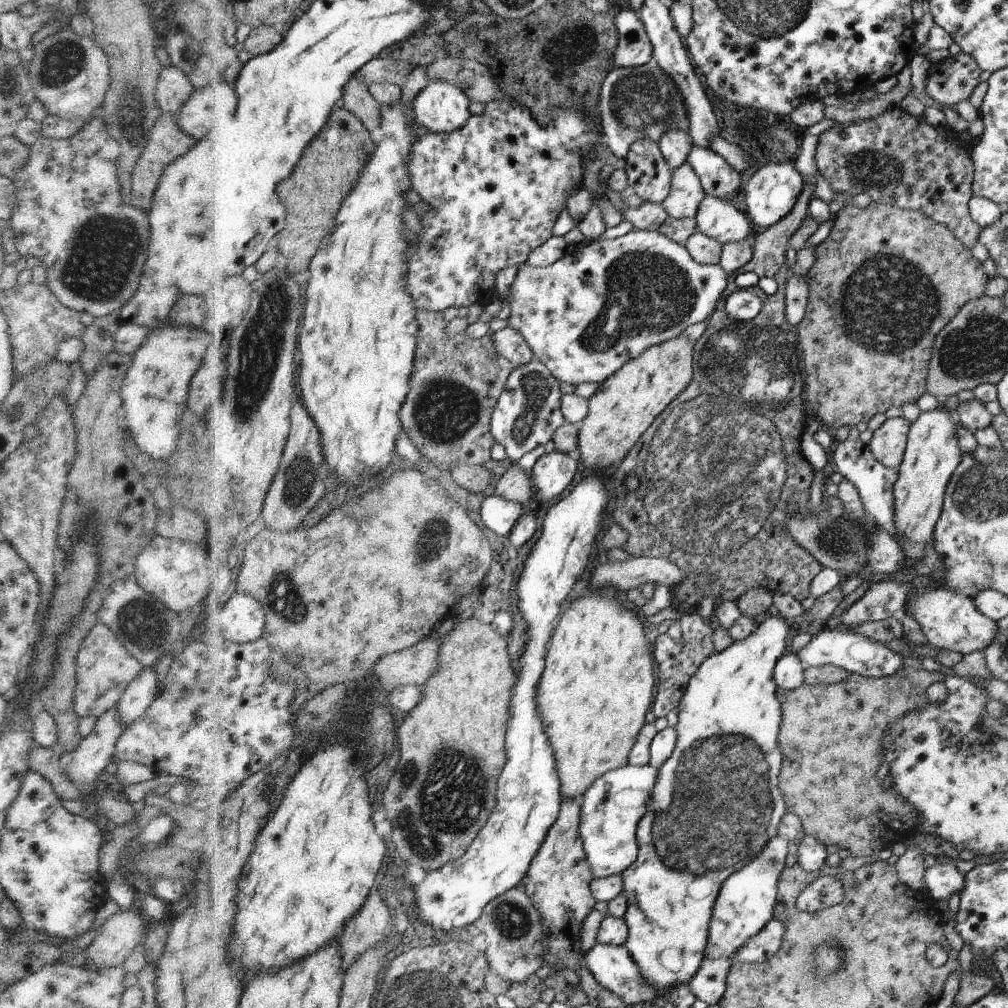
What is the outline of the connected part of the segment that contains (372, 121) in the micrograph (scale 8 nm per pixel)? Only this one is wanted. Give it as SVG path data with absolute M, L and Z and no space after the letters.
M358 75L354 76L354 82L346 88L346 108L363 120L364 124L374 130L383 124L383 106L381 102L370 92L370 84L363 81Z

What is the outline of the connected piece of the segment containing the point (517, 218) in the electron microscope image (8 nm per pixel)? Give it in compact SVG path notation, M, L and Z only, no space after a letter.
M508 98L494 99L485 104L481 114L470 117L465 125L457 131L451 133L434 133L428 131L421 135L416 146L413 148L412 158L409 162L409 169L412 171L413 189L420 196L418 200L418 228L416 234L419 236L419 243L409 250L409 293L416 299L417 307L429 311L442 311L452 308L460 308L461 306L472 306L473 304L482 304L483 306L493 307L495 299L493 294L496 292L495 280L498 271L509 266L520 266L527 262L529 254L544 244L550 236L552 236L552 226L558 218L558 214L564 210L566 200L576 193L576 188L580 187L580 180L584 179L584 162L582 158L590 154L590 150L596 148L596 144L600 143L601 136L599 133L598 119L593 123L590 119L582 120L582 116L574 110L560 110L560 108L552 108L548 120L544 124L540 124L534 114L518 104L512 104Z

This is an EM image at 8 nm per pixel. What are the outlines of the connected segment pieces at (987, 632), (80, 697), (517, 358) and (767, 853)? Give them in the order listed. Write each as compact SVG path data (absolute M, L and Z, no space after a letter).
M936 586L928 592L911 590L905 606L906 612L910 612L910 616L920 624L928 644L938 649L956 651L964 656L992 645L998 634L998 623L977 609L973 597L948 590L946 586Z
M97 623L84 640L76 658L76 687L74 696L74 713L82 718L96 719L106 714L112 706L117 706L120 698L134 681L134 678L144 670L142 664L127 652L124 644L110 631L108 626Z
M510 326L492 333L491 341L497 354L507 358L514 369L534 358L533 350L528 346L526 339L520 331Z
M779 834L778 838L774 837L762 848L758 857L754 857L754 860L744 868L732 873L730 882L721 887L722 898L718 898L718 906L714 906L713 909L714 922L710 922L710 946L706 948L707 954L712 950L712 956L718 956L716 960L722 960L724 964L730 962L738 950L772 921L786 858L788 858L788 839Z

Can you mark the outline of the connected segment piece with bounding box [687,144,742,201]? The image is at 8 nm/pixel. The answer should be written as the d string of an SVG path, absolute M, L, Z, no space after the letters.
M694 144L687 160L700 176L706 195L730 201L736 198L742 178L740 173L724 160L724 157L710 148L705 149Z

